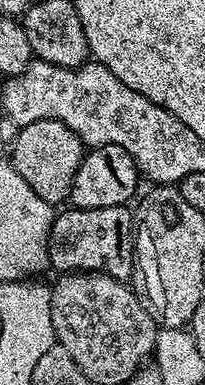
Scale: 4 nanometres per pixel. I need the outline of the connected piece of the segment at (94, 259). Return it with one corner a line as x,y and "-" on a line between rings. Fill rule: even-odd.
119,205
118,207
98,207
97,209
77,209
75,207
68,207
68,210
66,210
65,213
57,212
52,219
52,230
48,232
48,263
53,270
56,268
58,271
57,274
60,274
60,275
67,275
69,273
104,273
108,277
116,277
122,282
127,282
129,280
128,276
130,276
131,273
133,276
133,273
134,273
134,213
133,213
133,210
129,208
128,205

